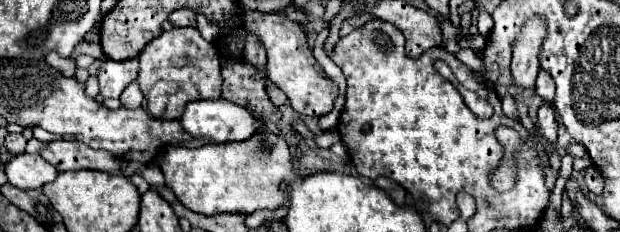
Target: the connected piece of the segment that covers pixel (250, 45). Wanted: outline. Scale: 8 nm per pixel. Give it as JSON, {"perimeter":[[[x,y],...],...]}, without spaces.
{"perimeter":[[[250,32],[246,34],[244,58],[246,58],[246,62],[252,62],[252,66],[254,66],[258,72],[262,72],[262,74],[264,74],[266,88],[268,88],[268,86],[272,86],[272,82],[270,82],[270,80],[268,80],[268,76],[266,76],[266,52],[264,52],[264,48],[258,44],[256,36],[254,36],[254,34],[250,34]]]}

